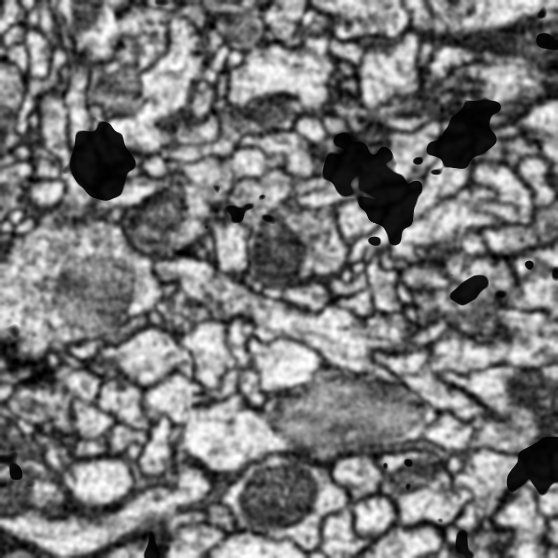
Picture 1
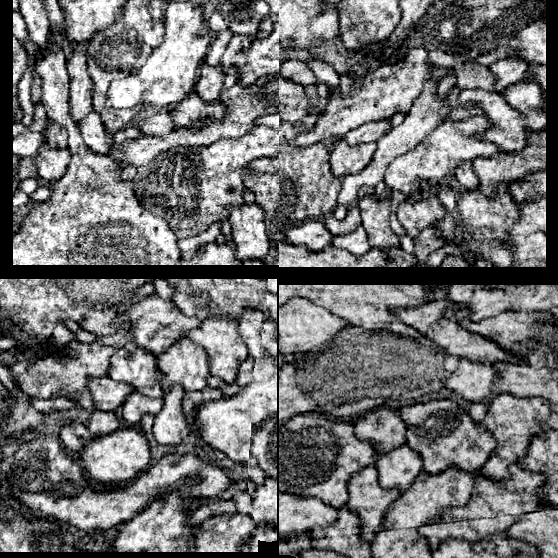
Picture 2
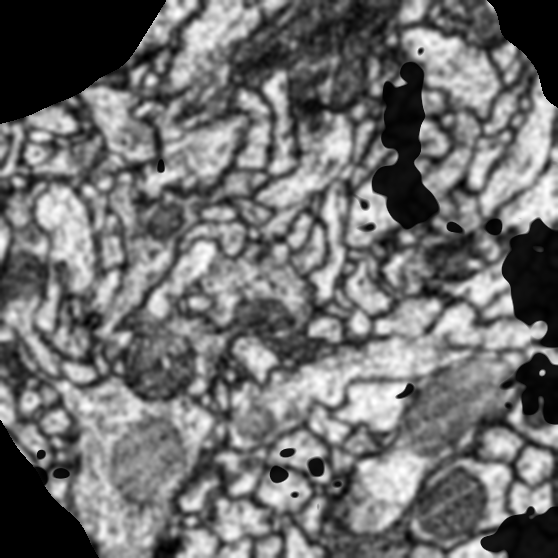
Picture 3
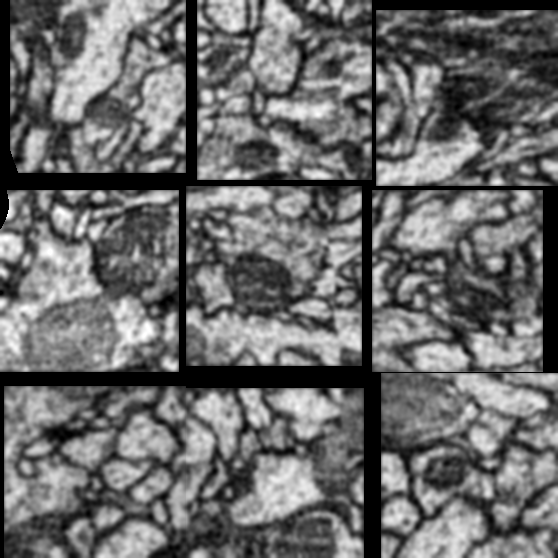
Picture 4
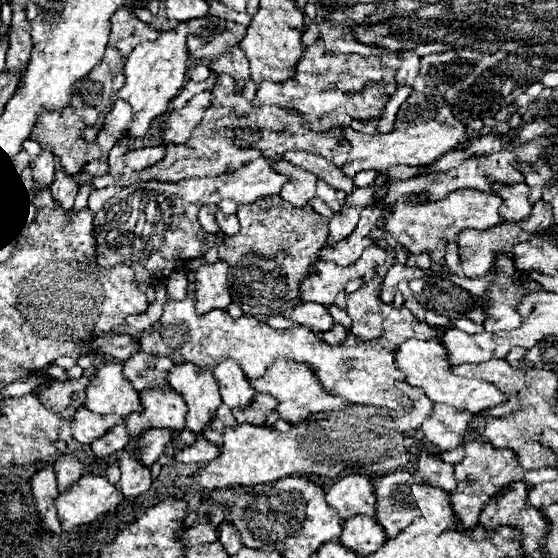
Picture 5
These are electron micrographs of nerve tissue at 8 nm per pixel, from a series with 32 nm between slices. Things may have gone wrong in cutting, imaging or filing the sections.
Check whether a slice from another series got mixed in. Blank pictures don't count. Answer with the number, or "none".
none

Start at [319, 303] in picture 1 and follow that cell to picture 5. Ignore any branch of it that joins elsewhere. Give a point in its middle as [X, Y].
[312, 315]

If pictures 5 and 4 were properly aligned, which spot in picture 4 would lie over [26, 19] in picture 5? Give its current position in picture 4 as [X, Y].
[47, 46]

